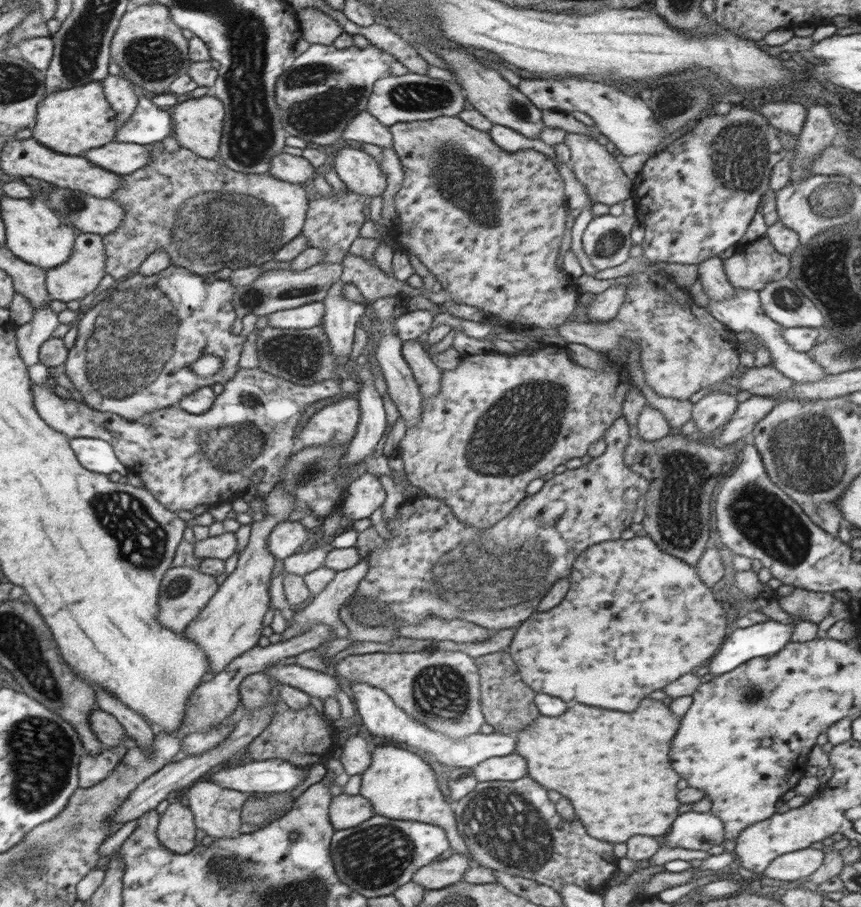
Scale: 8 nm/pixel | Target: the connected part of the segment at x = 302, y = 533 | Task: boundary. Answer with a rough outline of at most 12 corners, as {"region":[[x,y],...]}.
{"region":[[299,517],[272,529],[269,548],[276,559],[302,546],[308,528]]}

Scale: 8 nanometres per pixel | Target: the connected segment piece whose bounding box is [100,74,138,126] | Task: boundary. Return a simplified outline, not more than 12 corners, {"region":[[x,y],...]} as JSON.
{"region":[[106,75],[103,91],[118,126],[138,105],[132,83]]}

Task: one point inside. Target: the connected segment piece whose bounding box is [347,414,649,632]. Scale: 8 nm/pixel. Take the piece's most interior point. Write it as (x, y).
(434, 565)

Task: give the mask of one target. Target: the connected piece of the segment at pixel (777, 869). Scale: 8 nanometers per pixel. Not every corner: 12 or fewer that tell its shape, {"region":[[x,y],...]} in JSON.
{"region":[[811,847],[782,854],[764,870],[766,882],[805,881],[823,864]]}

